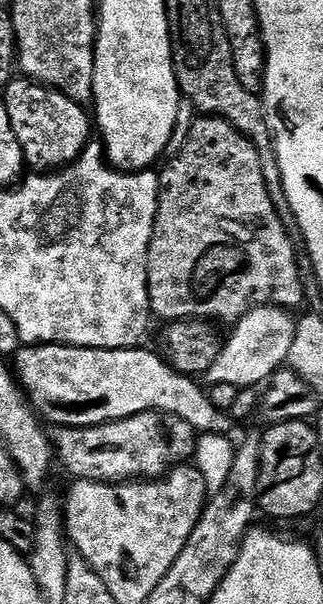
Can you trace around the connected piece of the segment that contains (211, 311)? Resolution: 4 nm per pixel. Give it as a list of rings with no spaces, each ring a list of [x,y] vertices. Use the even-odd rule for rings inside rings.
[[[199,115],[194,118],[189,127],[188,138],[179,153],[170,158],[172,160],[159,173],[159,206],[155,216],[153,235],[147,252],[147,290],[151,300],[151,311],[163,323],[172,321],[186,321],[198,319],[208,323],[228,321],[234,323],[243,318],[249,310],[256,309],[258,305],[278,305],[281,309],[295,311],[303,301],[303,277],[299,274],[299,261],[295,258],[295,245],[279,218],[279,209],[271,198],[271,189],[267,186],[267,177],[263,174],[265,162],[255,149],[254,143],[245,135],[241,135],[227,121],[219,117]]]

